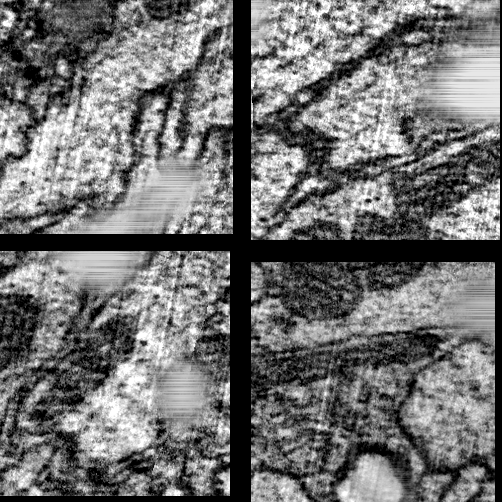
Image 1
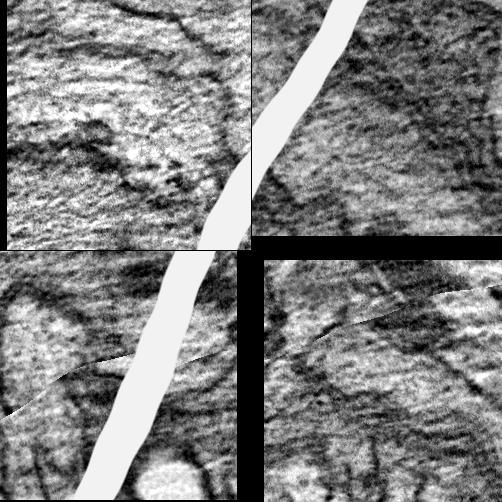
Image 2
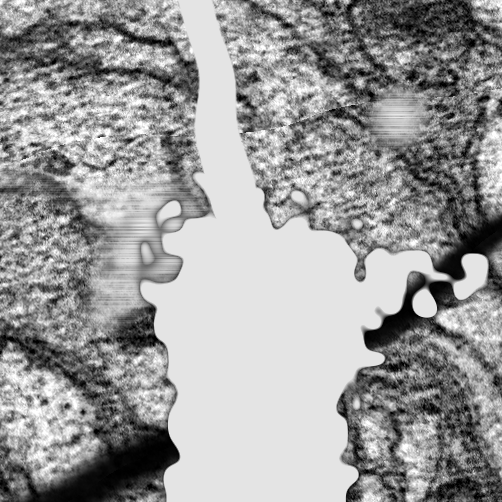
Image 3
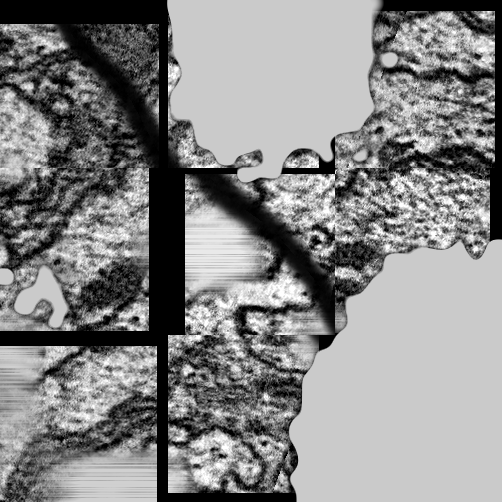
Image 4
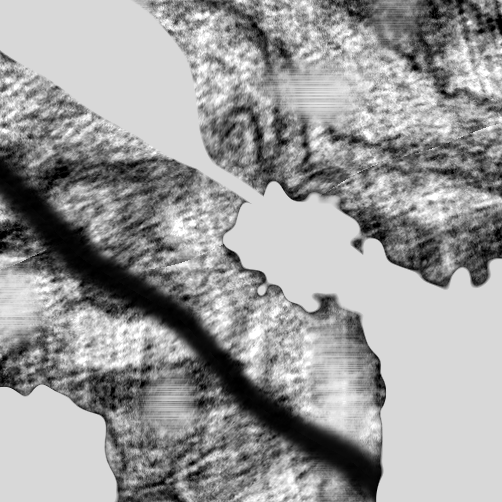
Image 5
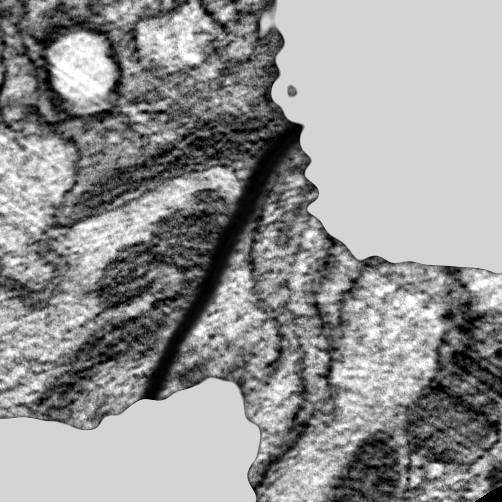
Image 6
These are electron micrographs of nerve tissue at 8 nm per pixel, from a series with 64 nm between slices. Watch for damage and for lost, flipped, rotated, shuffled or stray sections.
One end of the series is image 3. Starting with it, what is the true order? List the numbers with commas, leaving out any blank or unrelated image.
3, 2, 4, 6, 5, 1

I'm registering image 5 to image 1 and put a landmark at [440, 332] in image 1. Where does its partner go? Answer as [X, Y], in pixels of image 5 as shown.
[79, 378]

